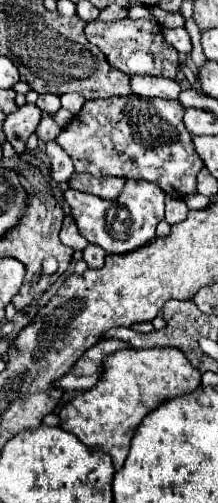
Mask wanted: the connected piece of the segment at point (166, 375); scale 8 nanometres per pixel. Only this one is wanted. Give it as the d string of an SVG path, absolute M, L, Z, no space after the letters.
M172 347L116 351L104 359L104 375L98 385L60 411L60 427L74 433L84 445L112 455L114 469L122 469L140 421L162 401L192 393L200 387L200 377L202 373L188 363L186 355Z

